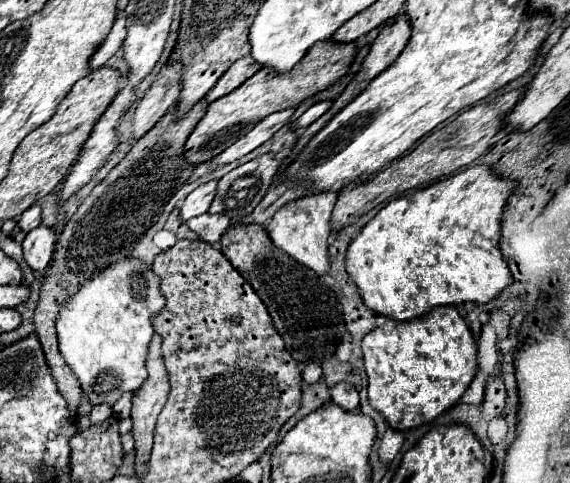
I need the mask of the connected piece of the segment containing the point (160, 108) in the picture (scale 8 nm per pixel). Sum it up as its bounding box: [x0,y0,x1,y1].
[131,62,181,144]

